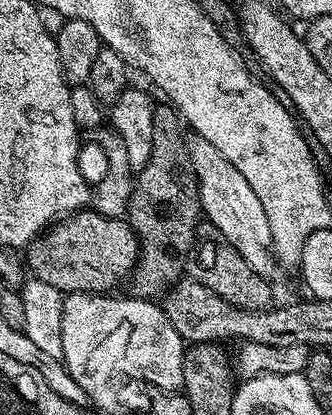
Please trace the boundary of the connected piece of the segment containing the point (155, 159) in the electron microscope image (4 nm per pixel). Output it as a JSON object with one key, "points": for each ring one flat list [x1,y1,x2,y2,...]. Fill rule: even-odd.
{"points":[[164,105,153,107,151,156,145,167,136,171,127,215,129,226,137,233,141,243,137,267,127,282,128,293,134,298,150,300,160,299,169,287,181,281,203,218,183,119,172,105]]}

